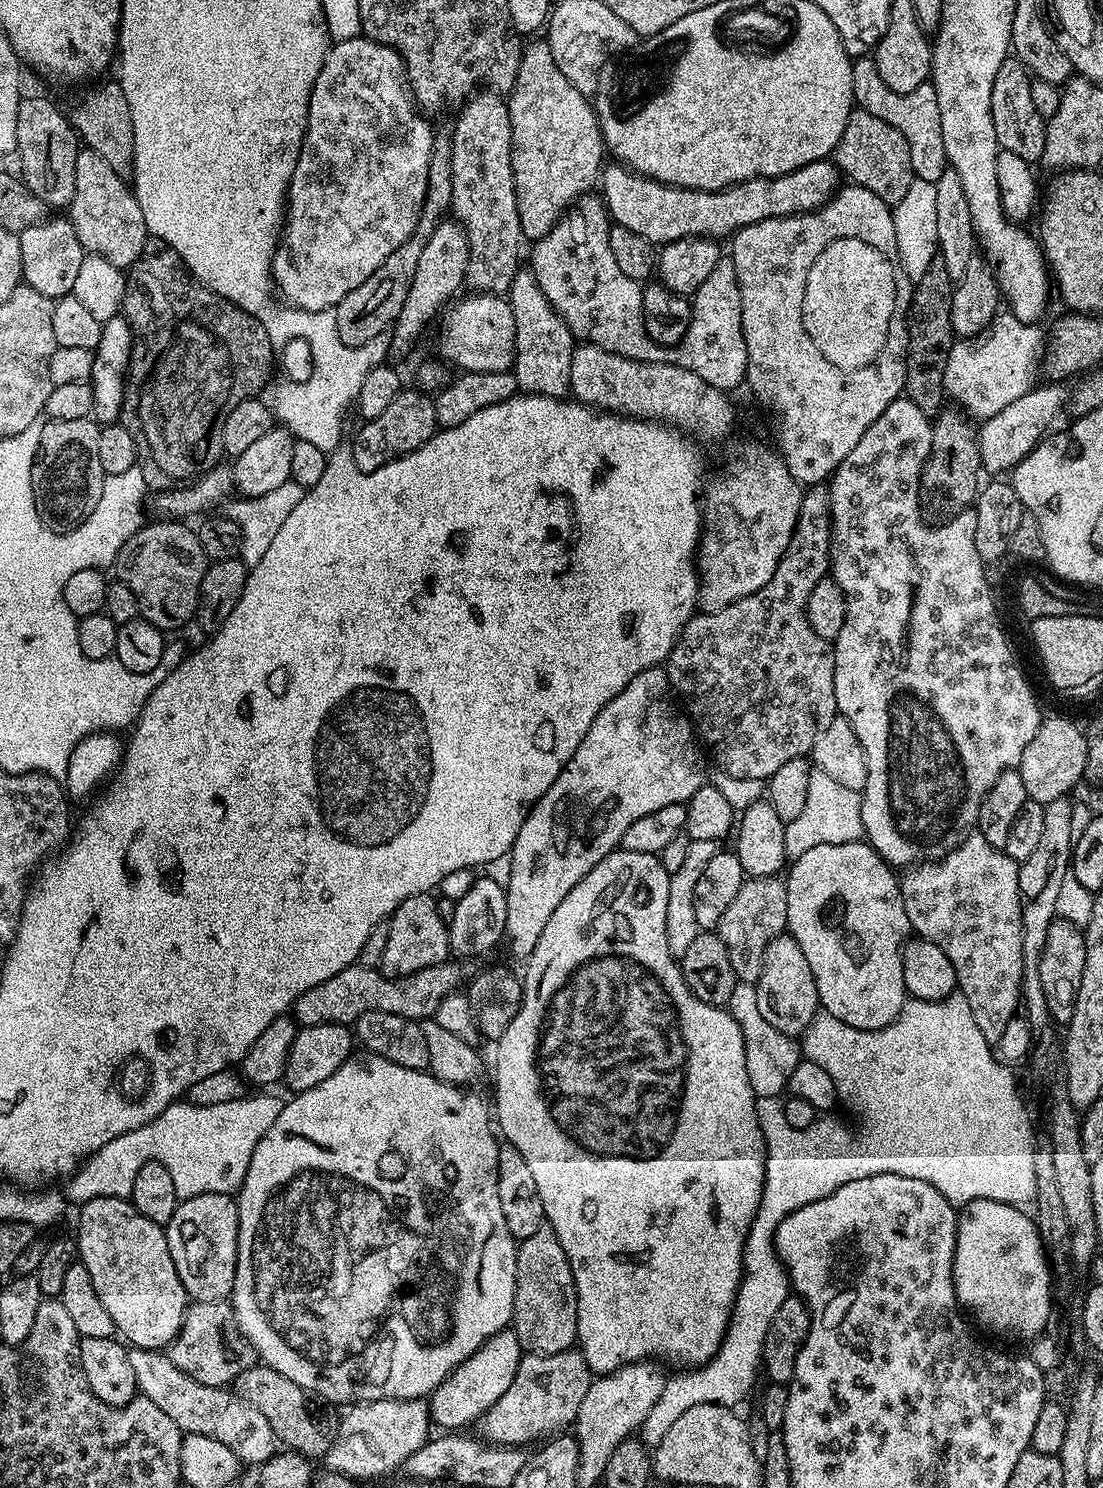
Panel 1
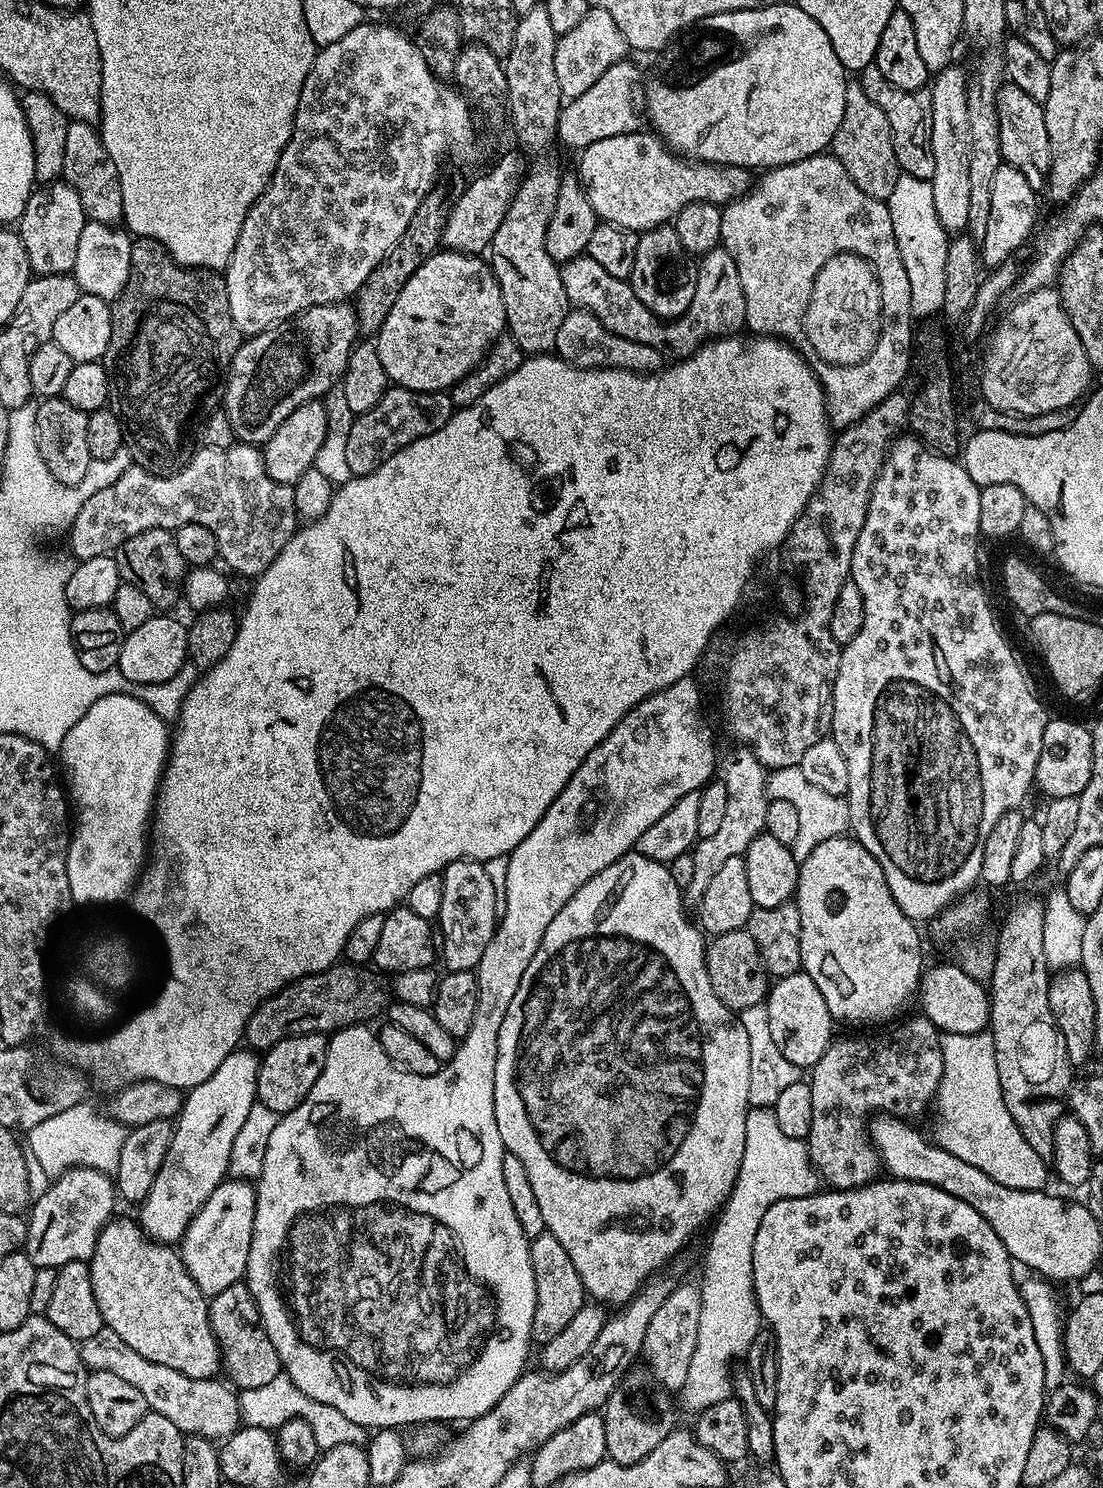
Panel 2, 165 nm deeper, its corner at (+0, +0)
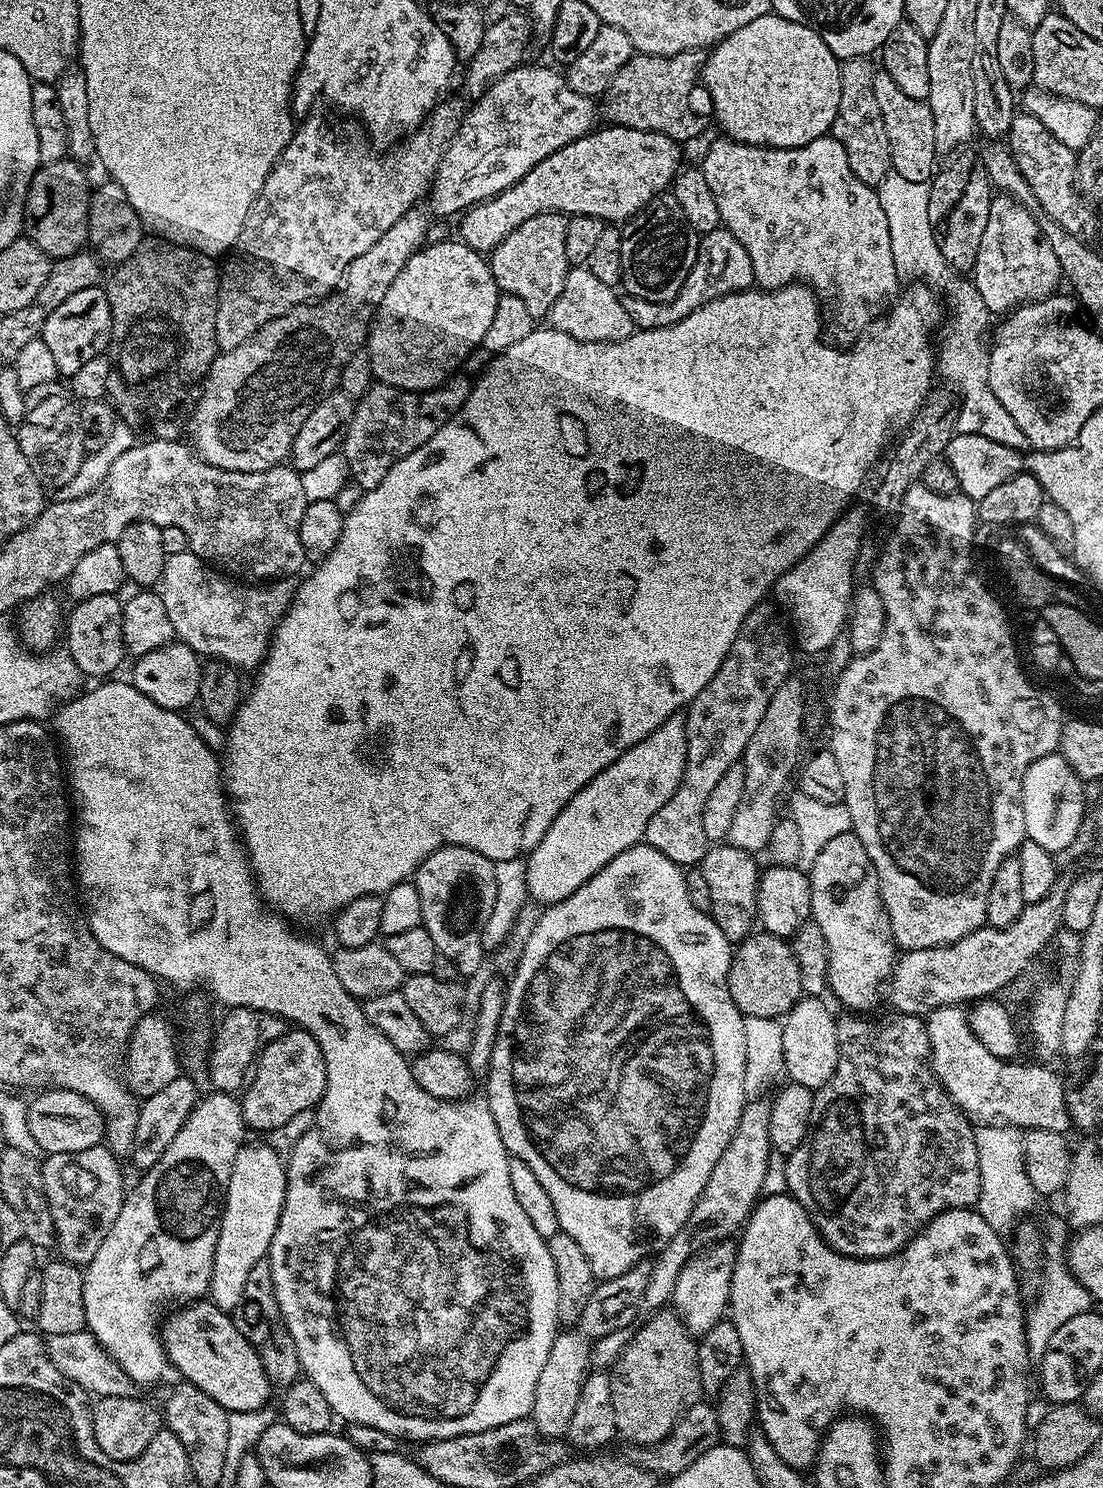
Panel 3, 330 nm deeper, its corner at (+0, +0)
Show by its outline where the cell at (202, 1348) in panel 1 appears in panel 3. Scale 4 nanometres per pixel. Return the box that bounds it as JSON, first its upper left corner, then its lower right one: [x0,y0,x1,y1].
[235,1258,301,1390]

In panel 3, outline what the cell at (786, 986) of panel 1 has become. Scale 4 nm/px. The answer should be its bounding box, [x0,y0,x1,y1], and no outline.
[782,996,838,1090]

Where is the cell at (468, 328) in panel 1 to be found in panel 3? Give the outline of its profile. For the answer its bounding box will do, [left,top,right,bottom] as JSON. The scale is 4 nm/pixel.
[366,238,501,392]

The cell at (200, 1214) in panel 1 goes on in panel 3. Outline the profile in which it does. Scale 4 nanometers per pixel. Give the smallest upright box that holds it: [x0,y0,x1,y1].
[207,1142,288,1314]

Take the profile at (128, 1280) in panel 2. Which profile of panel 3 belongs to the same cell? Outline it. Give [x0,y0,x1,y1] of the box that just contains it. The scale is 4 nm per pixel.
[162,1298,274,1413]

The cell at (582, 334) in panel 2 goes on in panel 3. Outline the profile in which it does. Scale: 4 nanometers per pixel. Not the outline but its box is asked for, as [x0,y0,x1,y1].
[547,266,634,342]

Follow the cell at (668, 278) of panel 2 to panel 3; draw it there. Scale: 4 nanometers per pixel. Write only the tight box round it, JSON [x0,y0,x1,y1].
[620,191,700,302]

